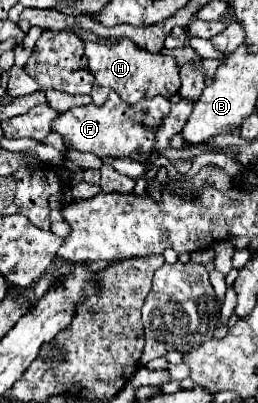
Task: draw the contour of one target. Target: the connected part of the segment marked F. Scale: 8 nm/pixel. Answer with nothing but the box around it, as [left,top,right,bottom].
[53,91,171,163]

